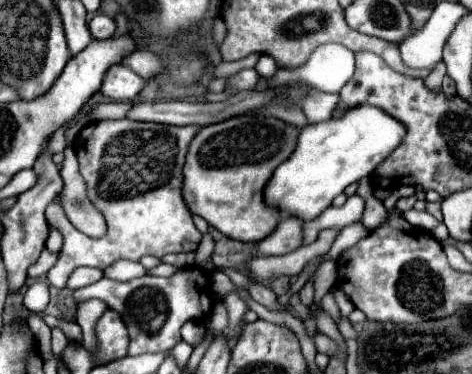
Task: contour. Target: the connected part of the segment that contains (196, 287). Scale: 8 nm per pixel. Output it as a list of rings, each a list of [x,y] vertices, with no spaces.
[[[182,269],[168,279],[146,275],[128,283],[120,283],[104,277],[94,285],[74,291],[76,303],[88,301],[88,299],[100,299],[110,309],[118,311],[130,335],[128,355],[144,355],[144,353],[168,351],[176,343],[180,343],[182,341],[180,327],[186,321],[204,319],[204,315],[212,307],[212,289],[210,289],[210,279],[206,279],[200,271]]]

